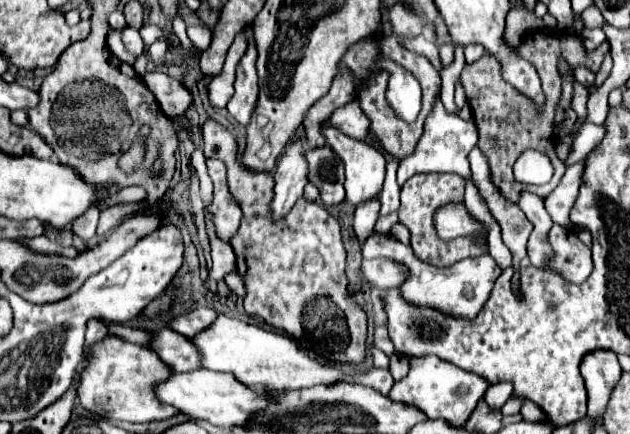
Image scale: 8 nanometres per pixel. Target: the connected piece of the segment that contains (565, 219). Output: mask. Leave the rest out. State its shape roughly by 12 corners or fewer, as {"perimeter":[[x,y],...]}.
{"perimeter":[[585,159],[569,165],[547,213],[561,227],[573,225],[569,207],[577,201]]}

